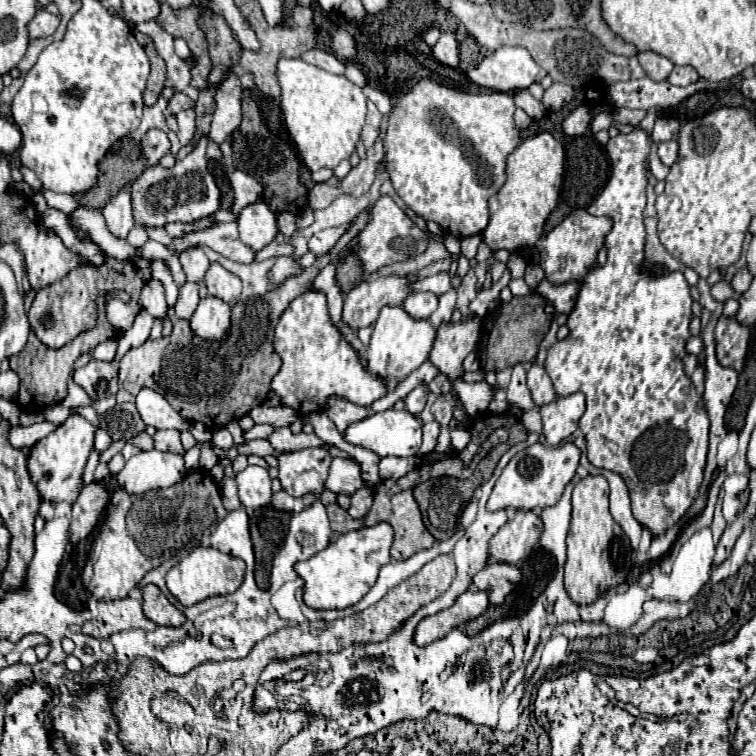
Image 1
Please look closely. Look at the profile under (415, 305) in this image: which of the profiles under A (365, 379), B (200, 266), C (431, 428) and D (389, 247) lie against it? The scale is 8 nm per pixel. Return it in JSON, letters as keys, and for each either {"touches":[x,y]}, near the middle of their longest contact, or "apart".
{"A":"apart","B":"apart","C":"apart","D":"apart"}

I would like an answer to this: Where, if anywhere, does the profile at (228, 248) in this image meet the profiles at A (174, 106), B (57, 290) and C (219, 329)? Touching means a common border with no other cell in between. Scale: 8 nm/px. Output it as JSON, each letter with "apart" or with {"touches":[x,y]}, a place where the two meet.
{"A":"apart","B":"apart","C":"apart"}

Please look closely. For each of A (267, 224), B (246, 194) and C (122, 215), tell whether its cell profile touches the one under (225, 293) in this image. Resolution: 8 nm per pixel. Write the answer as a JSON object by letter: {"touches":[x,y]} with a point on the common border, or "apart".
{"A":"apart","B":"apart","C":"apart"}

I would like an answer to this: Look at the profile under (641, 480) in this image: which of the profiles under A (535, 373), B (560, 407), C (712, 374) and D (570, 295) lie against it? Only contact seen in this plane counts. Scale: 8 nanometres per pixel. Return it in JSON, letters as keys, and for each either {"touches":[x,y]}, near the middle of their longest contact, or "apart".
{"A":{"touches":[550,380]},"B":{"touches":[585,405]},"C":{"touches":[707,415]},"D":{"touches":[575,300]}}

